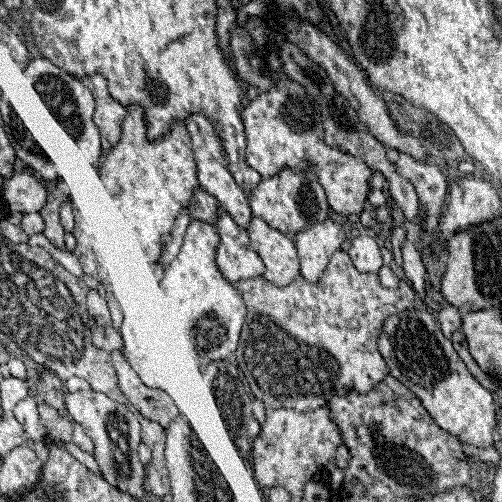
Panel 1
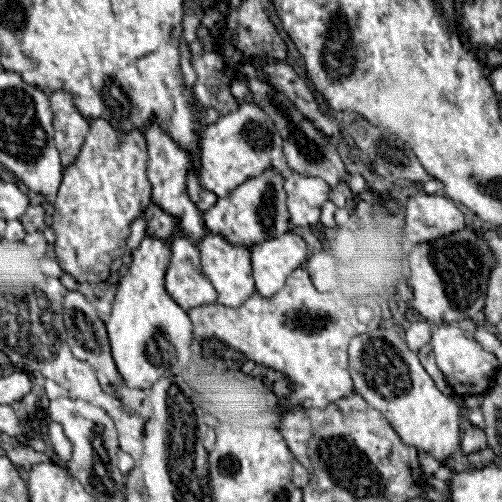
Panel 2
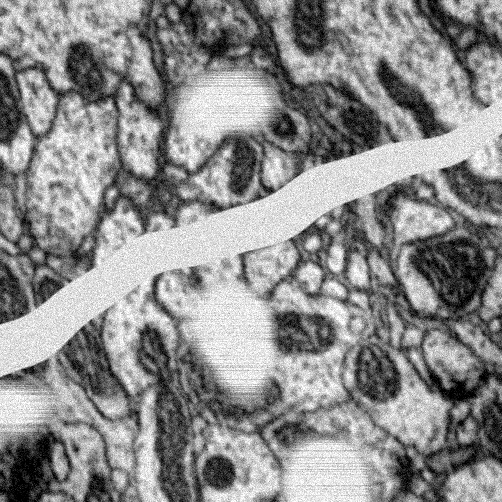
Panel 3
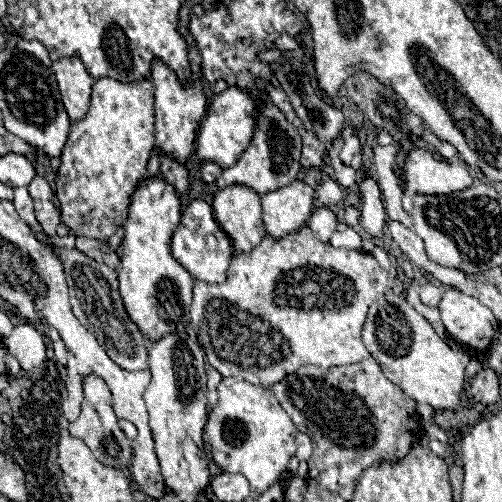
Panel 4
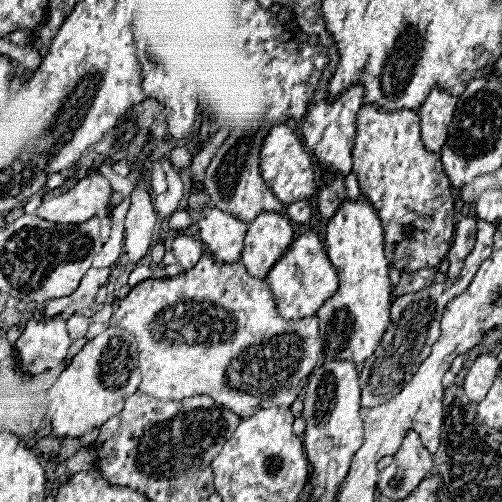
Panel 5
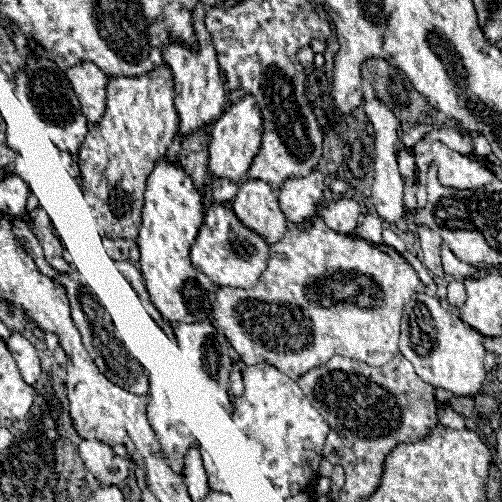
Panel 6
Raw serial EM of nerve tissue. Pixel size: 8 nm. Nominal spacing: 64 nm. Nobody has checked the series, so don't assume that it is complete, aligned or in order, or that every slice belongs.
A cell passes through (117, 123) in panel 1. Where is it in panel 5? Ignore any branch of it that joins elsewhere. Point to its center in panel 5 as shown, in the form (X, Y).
(439, 106)

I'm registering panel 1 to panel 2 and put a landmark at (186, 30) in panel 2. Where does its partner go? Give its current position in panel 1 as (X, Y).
(222, 11)

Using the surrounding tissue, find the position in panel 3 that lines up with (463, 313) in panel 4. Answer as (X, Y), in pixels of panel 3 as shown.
(446, 351)

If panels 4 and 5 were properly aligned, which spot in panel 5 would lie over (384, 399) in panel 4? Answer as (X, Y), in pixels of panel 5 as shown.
(124, 432)

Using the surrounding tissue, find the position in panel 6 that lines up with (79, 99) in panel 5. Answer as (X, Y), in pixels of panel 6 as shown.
(451, 66)

